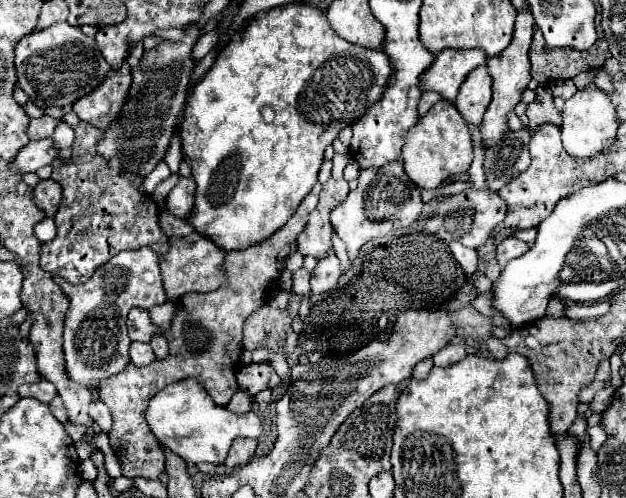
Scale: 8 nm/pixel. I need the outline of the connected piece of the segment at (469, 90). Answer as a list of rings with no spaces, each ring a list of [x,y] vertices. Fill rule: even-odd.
[[[482,66],[468,74],[454,104],[466,122],[480,126],[482,116],[490,104],[490,98],[492,98],[492,80],[488,68]]]

